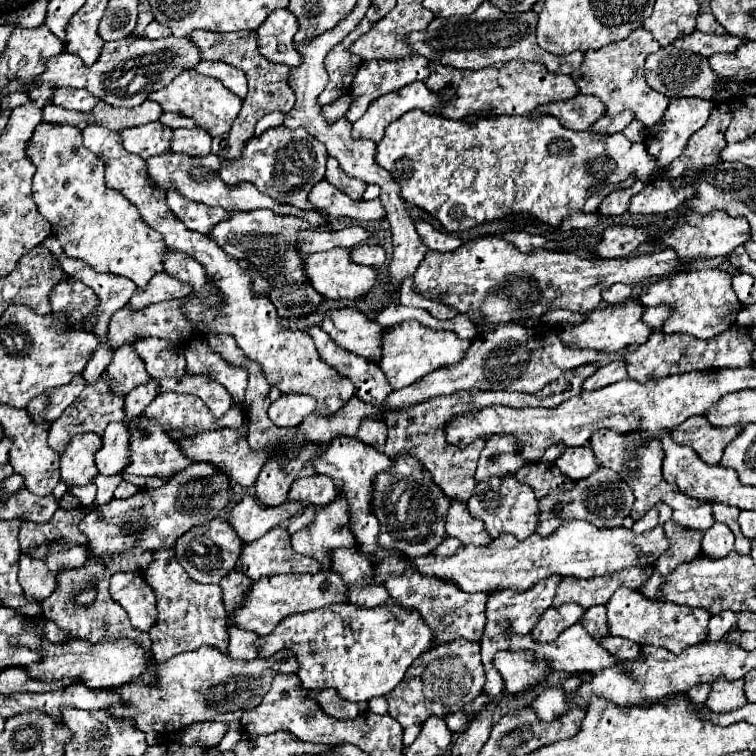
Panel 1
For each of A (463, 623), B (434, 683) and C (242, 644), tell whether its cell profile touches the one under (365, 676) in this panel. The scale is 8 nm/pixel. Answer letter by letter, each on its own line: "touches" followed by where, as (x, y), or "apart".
A: touches (418, 615)
B: touches (407, 669)
C: touches (256, 646)

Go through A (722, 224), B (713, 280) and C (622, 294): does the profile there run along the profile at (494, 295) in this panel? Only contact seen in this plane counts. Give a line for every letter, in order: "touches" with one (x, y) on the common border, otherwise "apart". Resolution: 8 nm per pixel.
A: touches (677, 255)
B: touches (677, 269)
C: touches (614, 284)

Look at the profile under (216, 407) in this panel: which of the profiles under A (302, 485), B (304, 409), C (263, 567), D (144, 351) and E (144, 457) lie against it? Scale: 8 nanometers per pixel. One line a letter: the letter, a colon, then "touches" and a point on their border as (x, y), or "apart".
A: apart
B: apart
C: apart
D: touches (172, 376)
E: apart

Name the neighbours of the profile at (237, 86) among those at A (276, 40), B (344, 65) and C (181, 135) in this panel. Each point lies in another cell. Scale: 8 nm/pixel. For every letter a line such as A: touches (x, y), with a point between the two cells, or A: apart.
A: apart
B: apart
C: apart

